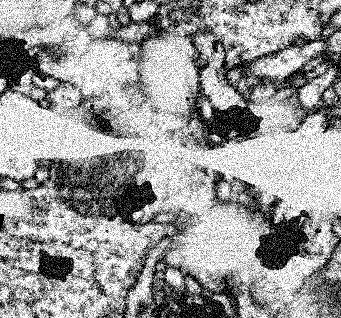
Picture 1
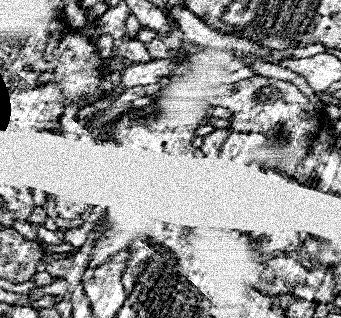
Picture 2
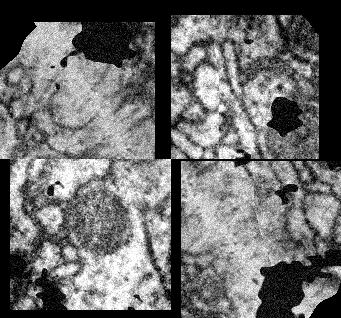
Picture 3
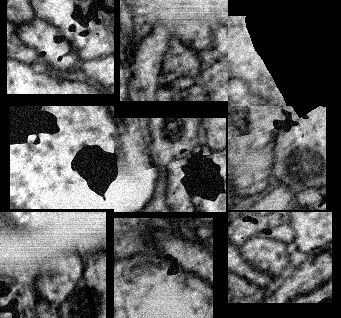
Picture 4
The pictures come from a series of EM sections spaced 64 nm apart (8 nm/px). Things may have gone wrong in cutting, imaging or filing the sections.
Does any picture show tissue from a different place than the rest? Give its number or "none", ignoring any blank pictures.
4

